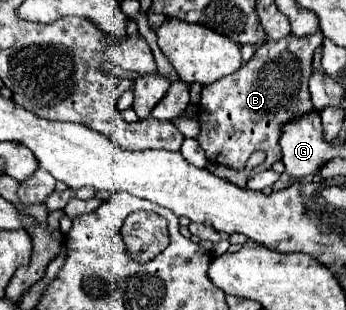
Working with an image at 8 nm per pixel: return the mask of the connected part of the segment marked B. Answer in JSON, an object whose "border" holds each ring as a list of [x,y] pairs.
{"border":[[[322,32],[312,36],[286,36],[278,42],[264,42],[256,48],[256,54],[250,62],[246,62],[238,72],[224,76],[222,80],[202,86],[200,104],[198,104],[198,144],[204,150],[210,162],[244,170],[246,160],[256,152],[266,152],[266,162],[256,166],[250,176],[256,176],[262,170],[272,168],[276,160],[280,160],[280,134],[282,124],[294,120],[294,116],[304,116],[306,112],[314,112],[314,104],[308,92],[308,78],[312,74],[312,56],[314,50],[322,44]]]}

